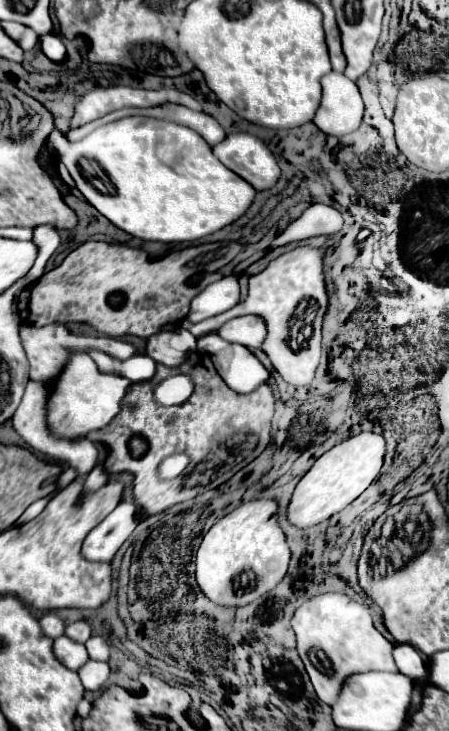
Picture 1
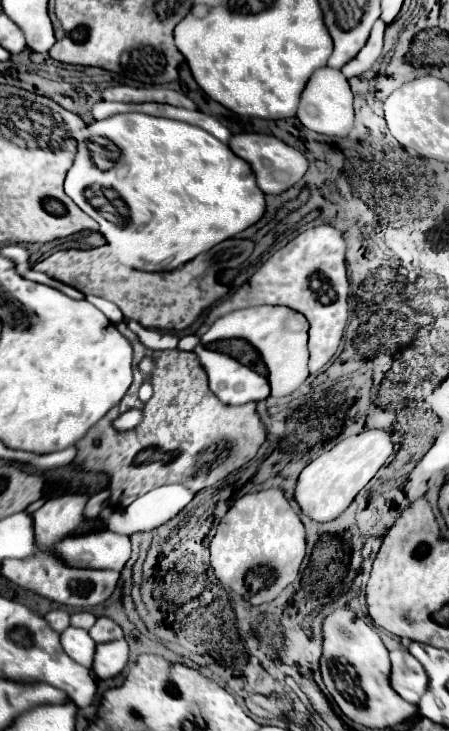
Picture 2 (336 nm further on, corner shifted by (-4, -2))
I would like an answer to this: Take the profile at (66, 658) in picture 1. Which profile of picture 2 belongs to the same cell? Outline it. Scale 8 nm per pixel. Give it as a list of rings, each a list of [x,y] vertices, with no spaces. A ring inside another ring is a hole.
[[[70,626],[60,634],[60,642],[62,642],[62,648],[70,654],[70,658],[74,662],[90,668],[90,664],[94,660],[96,642],[90,638],[90,634],[86,630]]]

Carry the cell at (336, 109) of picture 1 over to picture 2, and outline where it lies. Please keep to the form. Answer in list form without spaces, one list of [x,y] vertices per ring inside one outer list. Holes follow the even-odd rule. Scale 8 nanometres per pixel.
[[[318,68],[318,72],[314,72],[302,92],[300,98],[300,108],[298,108],[298,120],[318,132],[318,134],[326,134],[326,136],[348,136],[352,126],[354,126],[354,106],[352,106],[352,92],[348,86],[348,80],[342,76],[340,70],[334,68]]]

